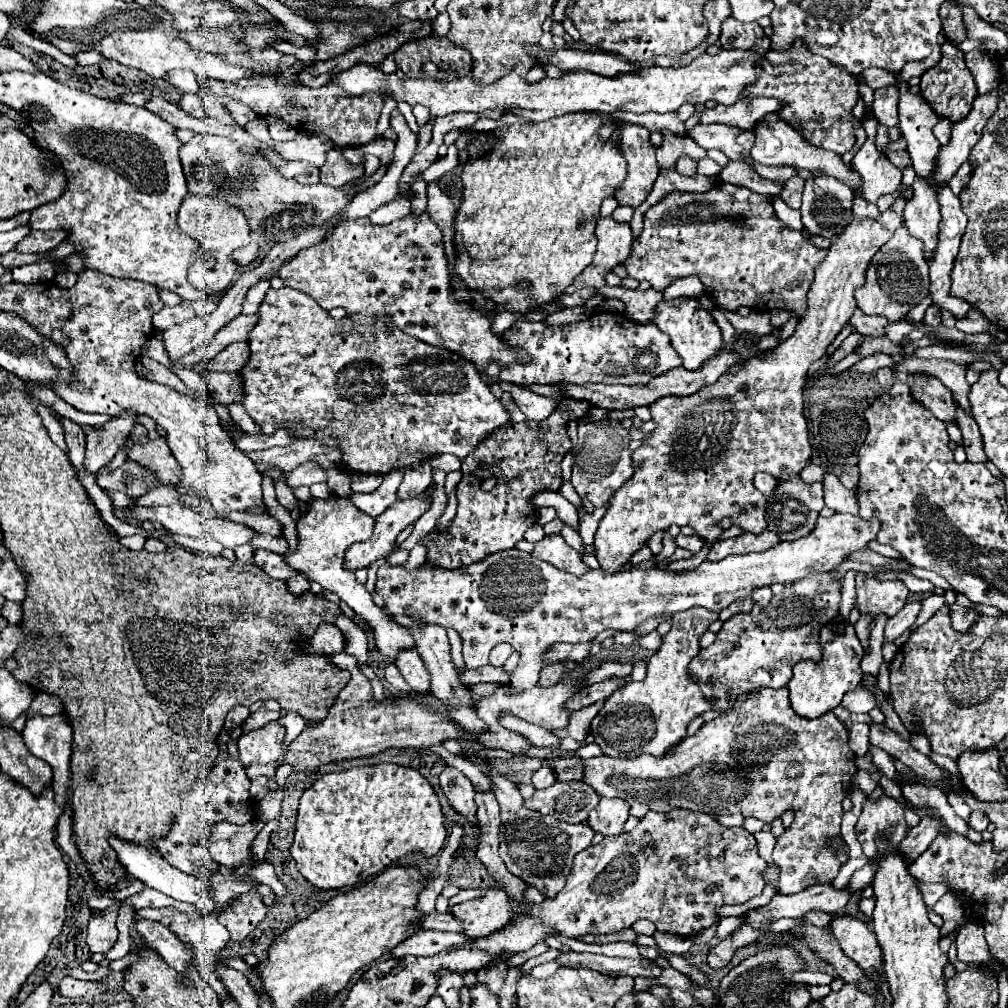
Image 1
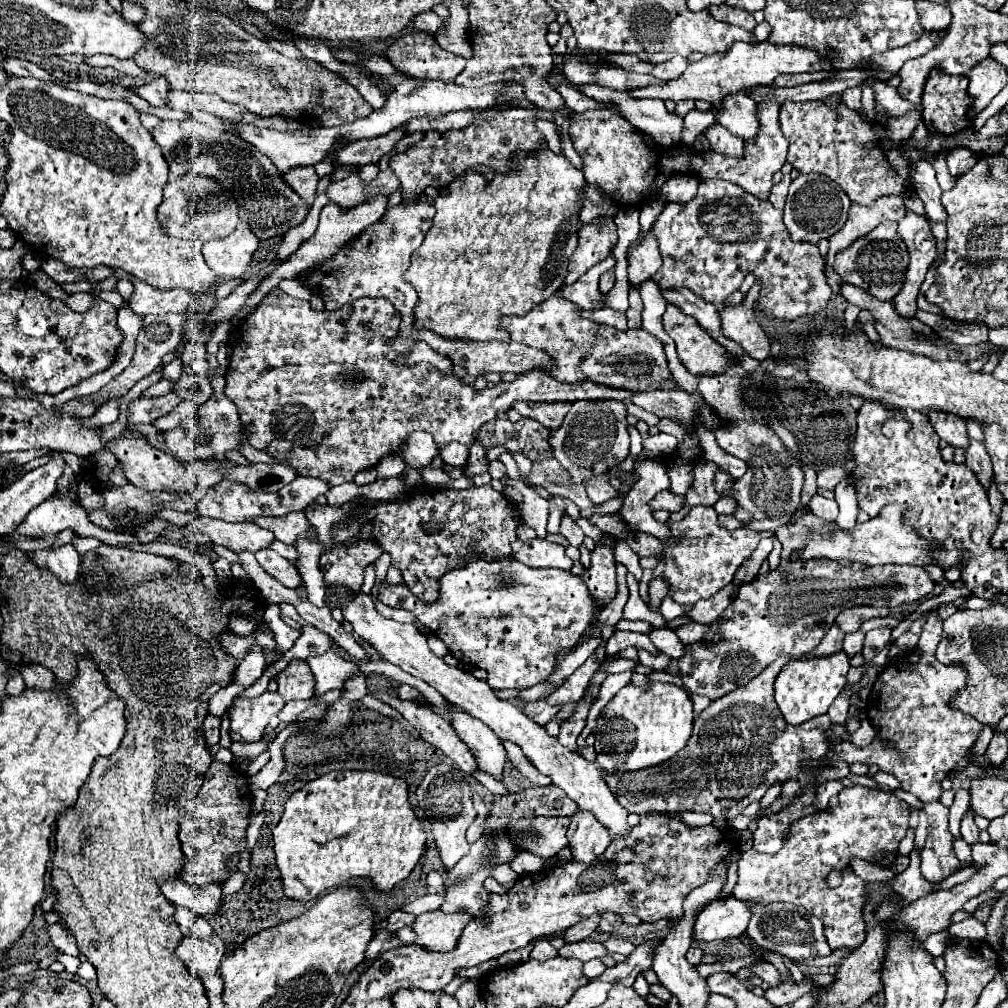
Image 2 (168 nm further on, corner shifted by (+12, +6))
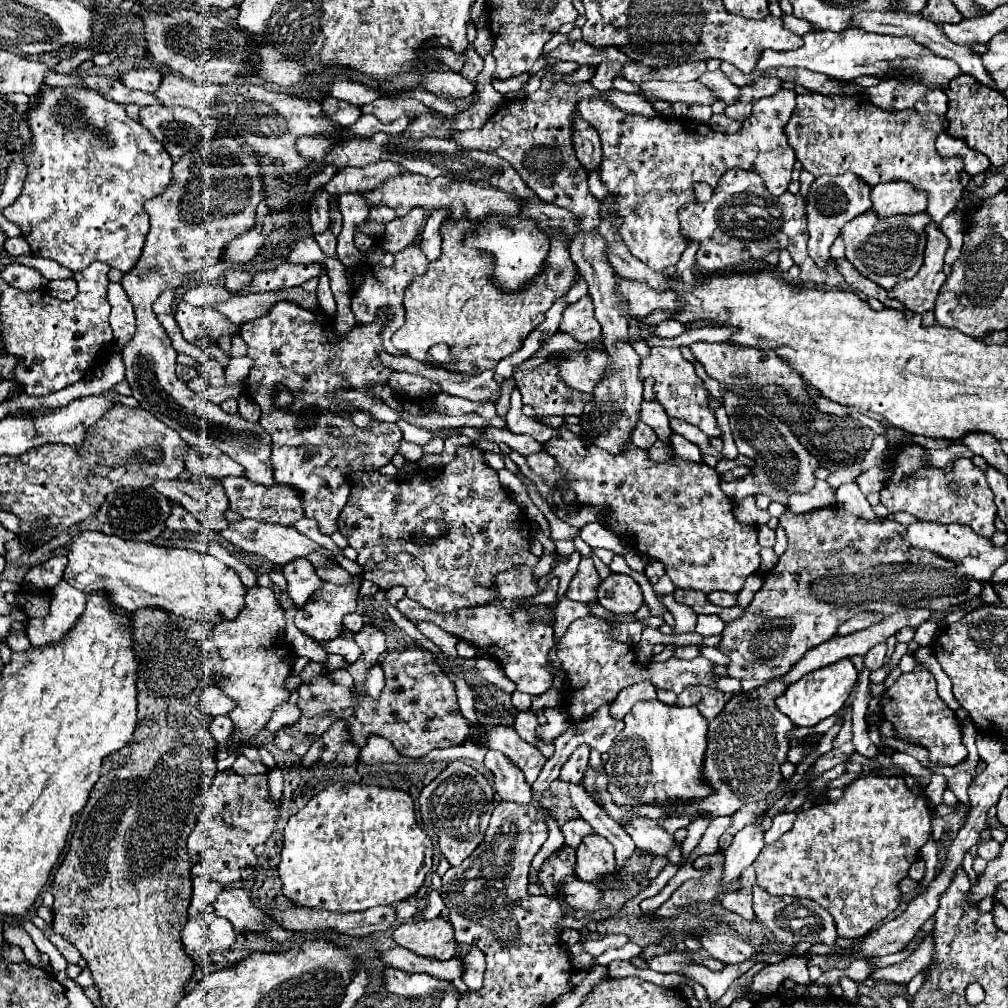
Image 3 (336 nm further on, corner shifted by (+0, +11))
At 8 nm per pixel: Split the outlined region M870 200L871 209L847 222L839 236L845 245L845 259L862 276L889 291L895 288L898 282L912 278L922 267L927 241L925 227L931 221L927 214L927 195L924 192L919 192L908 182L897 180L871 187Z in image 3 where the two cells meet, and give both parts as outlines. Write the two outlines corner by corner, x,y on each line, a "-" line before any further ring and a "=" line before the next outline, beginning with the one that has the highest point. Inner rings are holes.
900,180
871,187
871,210
877,216
914,215
927,212
927,195
=
868,209
847,222
841,230
839,236
845,245
845,259
868,280
886,291
892,290
898,282
912,278
922,267
927,241
925,227
930,221
927,212
880,217

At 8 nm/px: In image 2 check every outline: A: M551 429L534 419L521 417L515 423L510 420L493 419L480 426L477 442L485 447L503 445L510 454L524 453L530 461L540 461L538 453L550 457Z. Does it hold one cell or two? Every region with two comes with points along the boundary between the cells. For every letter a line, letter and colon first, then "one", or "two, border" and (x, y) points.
A: one

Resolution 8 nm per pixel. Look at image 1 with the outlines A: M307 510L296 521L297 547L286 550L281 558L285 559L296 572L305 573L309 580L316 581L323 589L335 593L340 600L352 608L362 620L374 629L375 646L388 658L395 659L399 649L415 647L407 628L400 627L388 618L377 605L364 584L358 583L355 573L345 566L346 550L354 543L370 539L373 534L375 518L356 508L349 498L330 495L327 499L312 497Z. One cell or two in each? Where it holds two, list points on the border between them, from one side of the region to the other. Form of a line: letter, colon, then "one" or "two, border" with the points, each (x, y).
A: one

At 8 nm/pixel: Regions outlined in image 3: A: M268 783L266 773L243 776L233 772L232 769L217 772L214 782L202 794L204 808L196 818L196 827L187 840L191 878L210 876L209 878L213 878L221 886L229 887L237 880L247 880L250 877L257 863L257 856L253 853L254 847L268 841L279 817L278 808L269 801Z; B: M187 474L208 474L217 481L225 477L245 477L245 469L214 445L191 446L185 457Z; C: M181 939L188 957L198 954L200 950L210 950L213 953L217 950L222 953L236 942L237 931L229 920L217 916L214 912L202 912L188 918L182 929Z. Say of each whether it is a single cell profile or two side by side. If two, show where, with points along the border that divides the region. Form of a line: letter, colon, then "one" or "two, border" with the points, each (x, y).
A: one
B: one
C: one

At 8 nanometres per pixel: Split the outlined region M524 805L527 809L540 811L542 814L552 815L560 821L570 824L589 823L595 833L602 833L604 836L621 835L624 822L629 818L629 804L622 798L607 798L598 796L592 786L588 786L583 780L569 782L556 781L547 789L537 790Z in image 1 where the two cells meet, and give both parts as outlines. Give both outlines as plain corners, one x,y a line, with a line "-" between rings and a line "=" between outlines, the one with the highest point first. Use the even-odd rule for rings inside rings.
583,780
556,781
547,789
537,790
524,805
527,809
552,815
560,821
581,824
589,820
589,813
597,807
600,797
=
602,797
597,807
589,813
590,827
604,836
621,835
624,822
629,818
629,804
622,798

